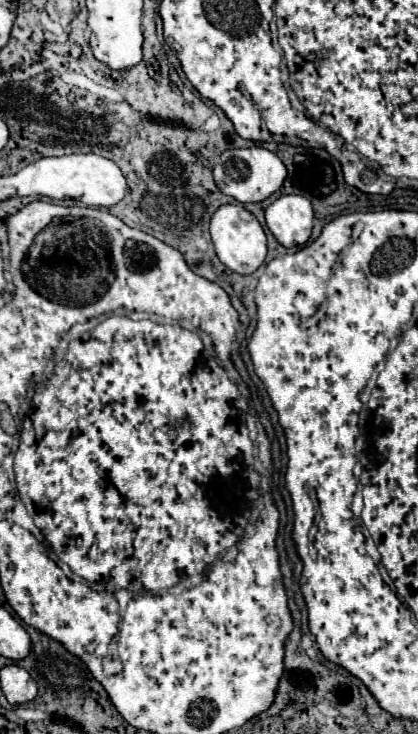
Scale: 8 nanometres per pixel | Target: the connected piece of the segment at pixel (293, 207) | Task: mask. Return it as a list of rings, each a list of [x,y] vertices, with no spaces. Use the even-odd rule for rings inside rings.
[[[280,196],[266,208],[266,226],[286,248],[306,244],[312,234],[312,224],[314,210],[304,196]]]

